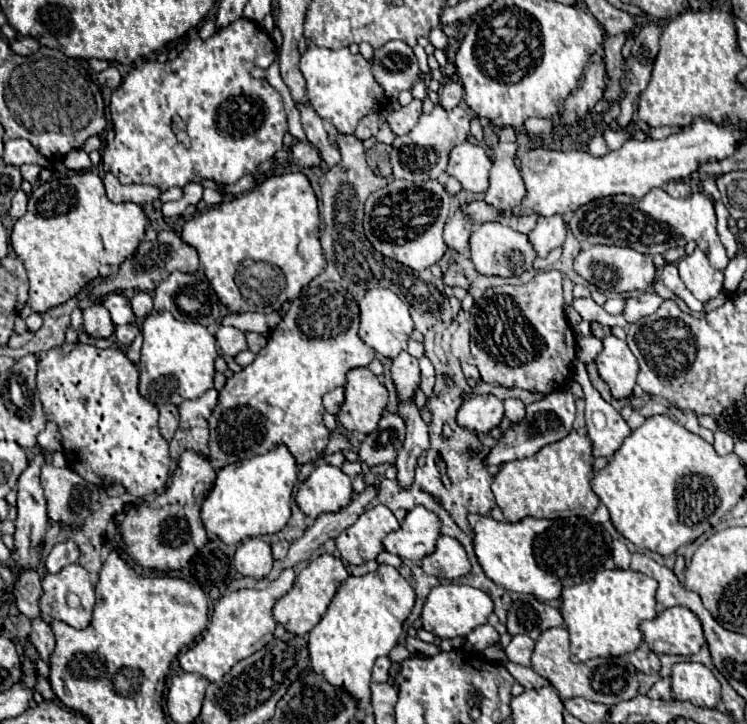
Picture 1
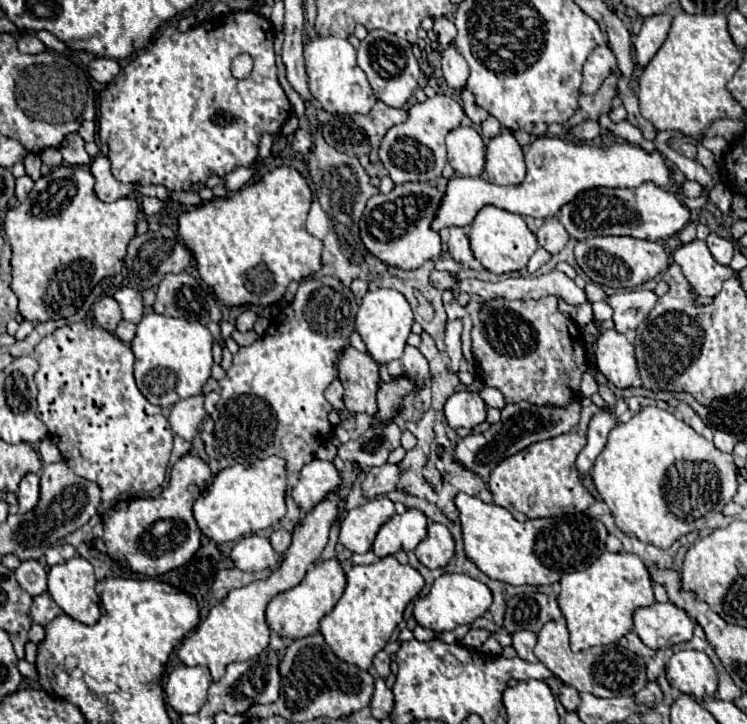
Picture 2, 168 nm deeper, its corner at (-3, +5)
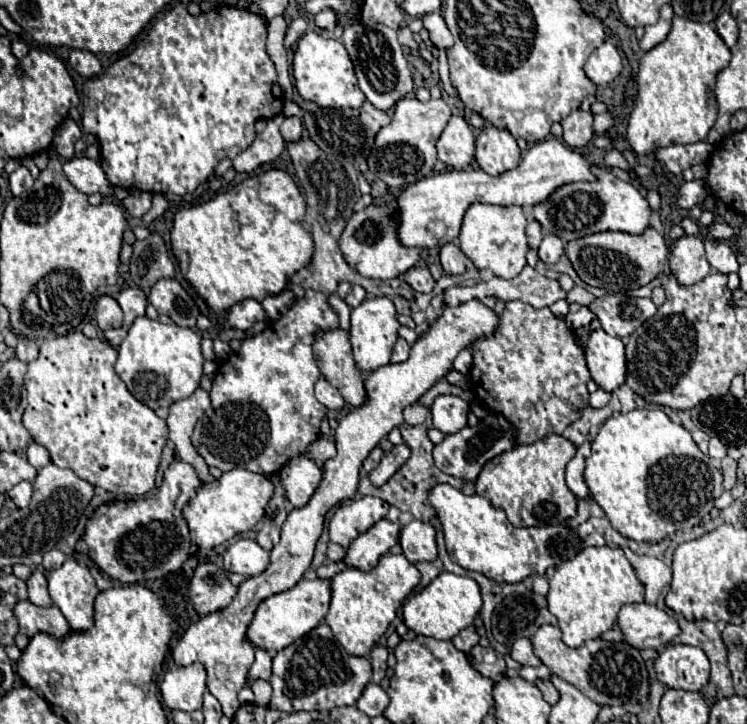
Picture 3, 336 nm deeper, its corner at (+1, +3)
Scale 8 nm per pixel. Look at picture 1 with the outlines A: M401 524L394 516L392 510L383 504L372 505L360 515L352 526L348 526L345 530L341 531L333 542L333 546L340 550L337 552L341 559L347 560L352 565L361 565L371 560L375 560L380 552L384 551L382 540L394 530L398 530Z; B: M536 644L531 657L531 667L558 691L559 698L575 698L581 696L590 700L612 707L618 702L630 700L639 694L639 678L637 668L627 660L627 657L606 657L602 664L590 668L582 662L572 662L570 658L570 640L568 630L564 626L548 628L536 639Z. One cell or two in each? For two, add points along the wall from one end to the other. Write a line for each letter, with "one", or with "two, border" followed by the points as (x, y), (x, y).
A: one
B: one

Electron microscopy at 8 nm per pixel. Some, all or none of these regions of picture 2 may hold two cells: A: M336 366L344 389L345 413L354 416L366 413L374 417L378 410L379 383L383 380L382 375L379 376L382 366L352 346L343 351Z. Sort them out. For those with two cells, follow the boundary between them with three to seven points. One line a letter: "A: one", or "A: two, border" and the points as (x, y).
A: one

